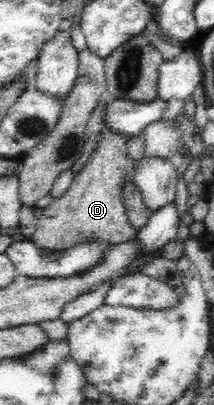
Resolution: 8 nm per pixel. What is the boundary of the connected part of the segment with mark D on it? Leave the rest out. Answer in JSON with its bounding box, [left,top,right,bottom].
[30,126,137,251]

